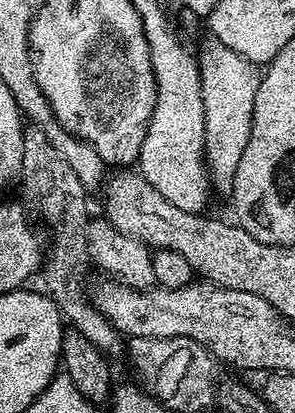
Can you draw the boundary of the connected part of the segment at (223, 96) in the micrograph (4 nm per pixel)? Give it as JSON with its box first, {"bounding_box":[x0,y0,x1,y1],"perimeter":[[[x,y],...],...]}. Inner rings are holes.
{"bounding_box":[197,39,260,194],"perimeter":[[[213,39],[207,40],[202,50],[197,50],[198,70],[202,80],[204,119],[202,120],[202,147],[204,164],[215,194],[233,194],[236,167],[252,131],[252,111],[260,80],[259,66],[236,55],[230,47]]]}

